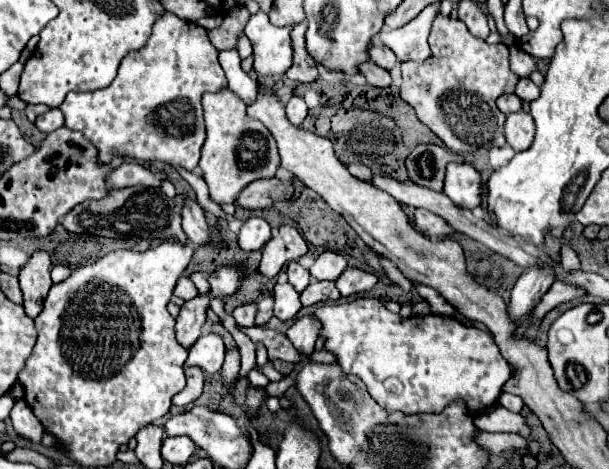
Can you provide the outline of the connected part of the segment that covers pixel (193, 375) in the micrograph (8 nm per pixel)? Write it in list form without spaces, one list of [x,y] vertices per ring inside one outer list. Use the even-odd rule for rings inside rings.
[[[193,366],[193,368],[185,368],[185,374],[187,374],[187,386],[179,394],[173,396],[175,406],[187,406],[195,402],[203,392],[203,380],[205,380],[203,370]]]

